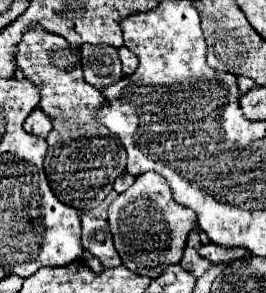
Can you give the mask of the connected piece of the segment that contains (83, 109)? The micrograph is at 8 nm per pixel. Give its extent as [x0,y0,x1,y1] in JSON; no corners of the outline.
[16,25,126,211]

